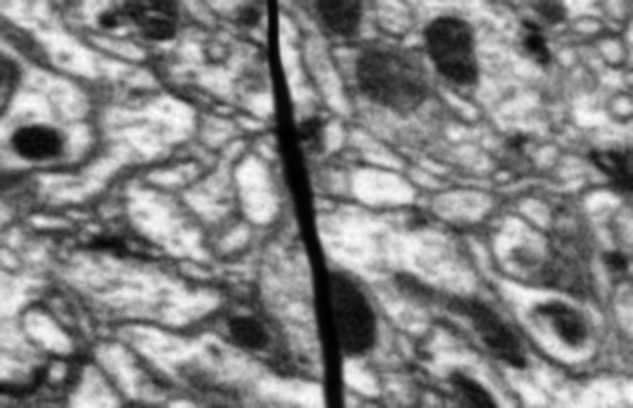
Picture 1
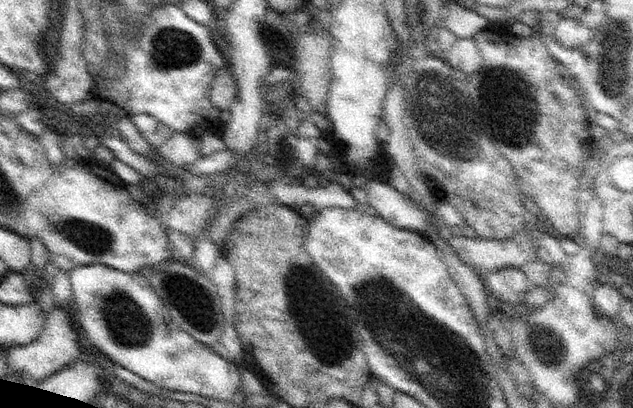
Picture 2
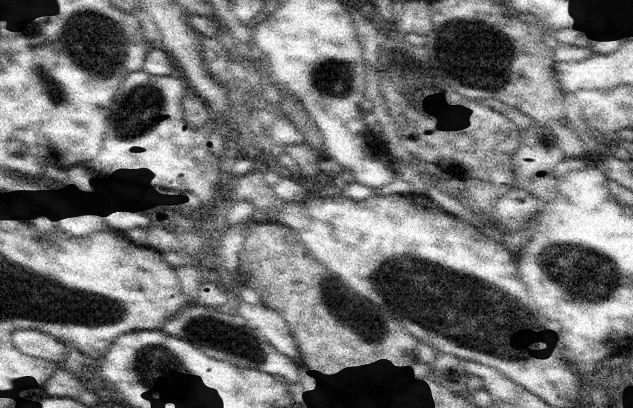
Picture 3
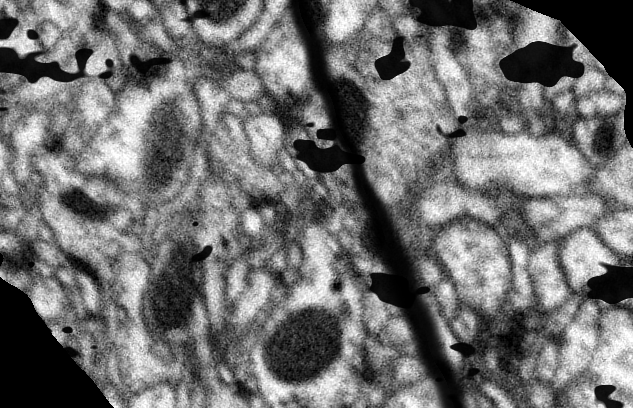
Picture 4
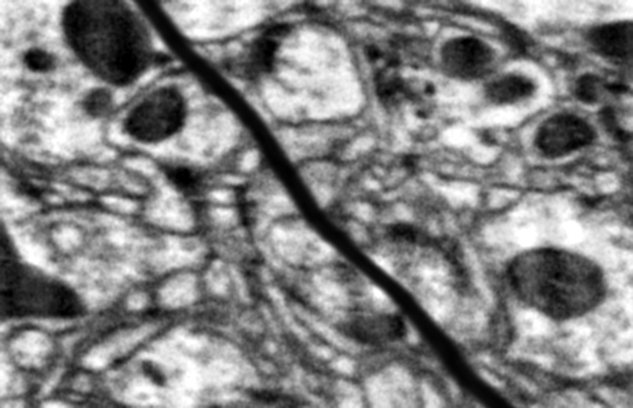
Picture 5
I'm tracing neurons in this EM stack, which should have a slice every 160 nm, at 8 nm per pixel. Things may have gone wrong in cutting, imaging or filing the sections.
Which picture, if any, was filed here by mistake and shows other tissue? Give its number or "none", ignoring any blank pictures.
none

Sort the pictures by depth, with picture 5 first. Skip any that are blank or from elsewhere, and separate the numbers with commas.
5, 3, 2, 1, 4

